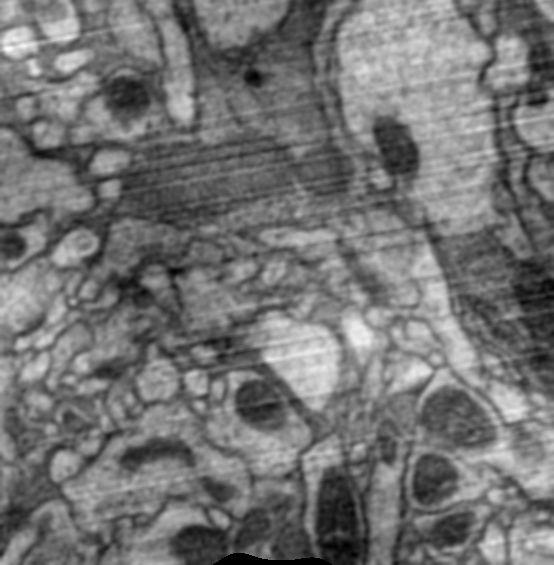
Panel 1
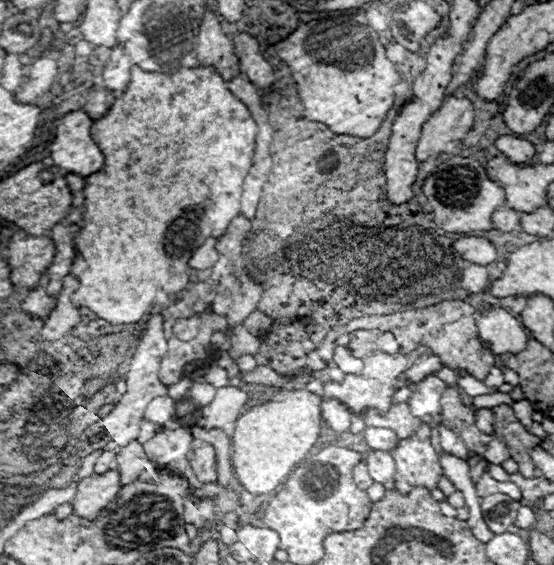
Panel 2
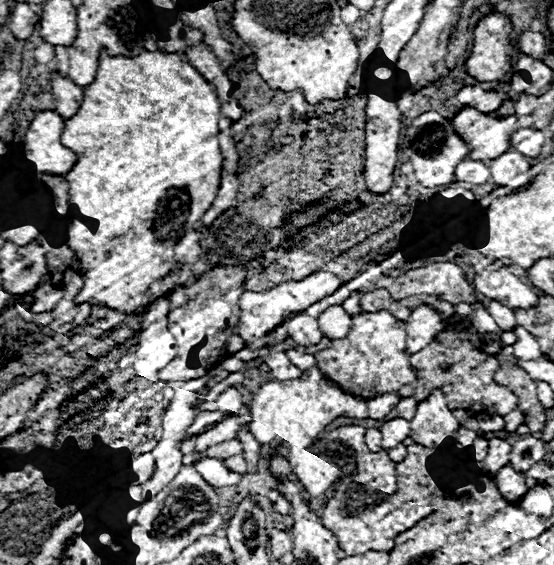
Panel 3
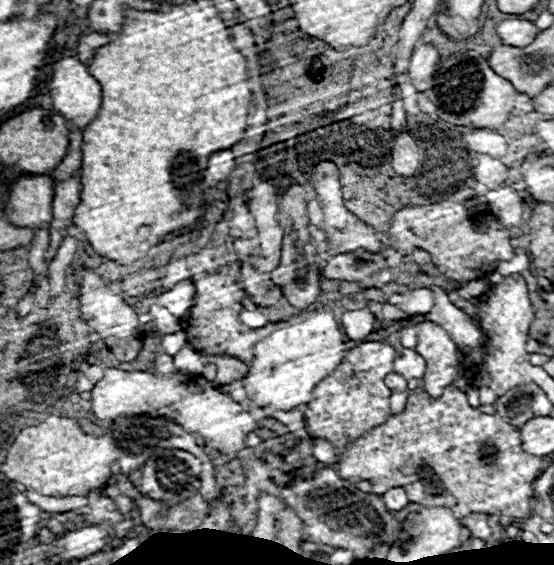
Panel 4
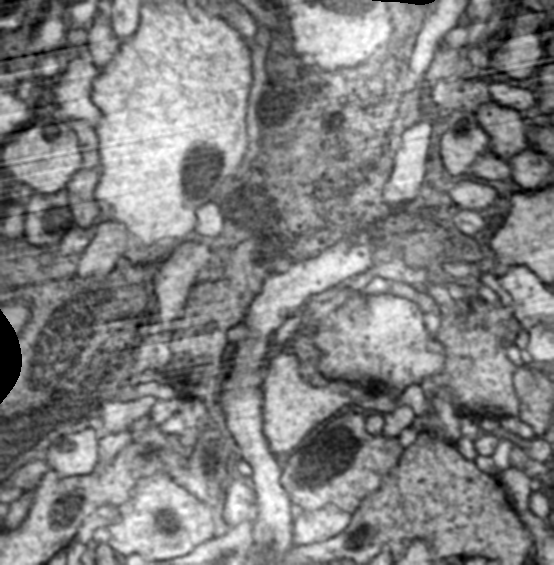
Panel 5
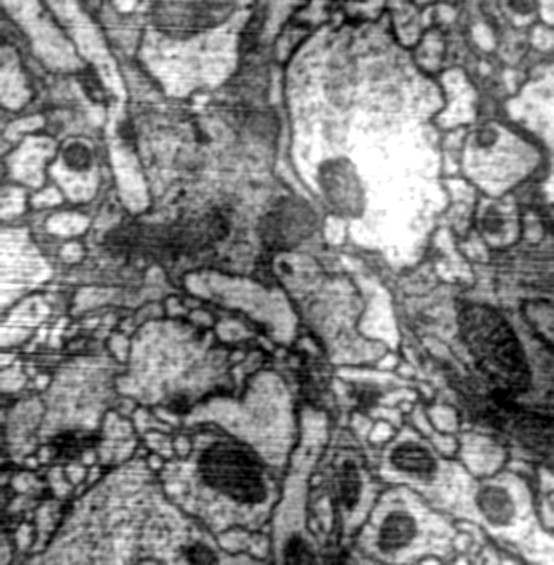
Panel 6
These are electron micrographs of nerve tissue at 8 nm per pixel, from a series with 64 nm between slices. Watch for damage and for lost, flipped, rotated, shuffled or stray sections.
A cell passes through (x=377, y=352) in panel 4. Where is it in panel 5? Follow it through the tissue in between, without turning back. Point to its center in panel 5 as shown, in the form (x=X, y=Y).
(x=338, y=468)

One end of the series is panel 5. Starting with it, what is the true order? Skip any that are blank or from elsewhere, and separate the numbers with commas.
5, 6, 3, 1, 2, 4

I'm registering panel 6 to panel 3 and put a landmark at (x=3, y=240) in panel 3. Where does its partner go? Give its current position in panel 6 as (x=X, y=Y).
(x=514, y=194)

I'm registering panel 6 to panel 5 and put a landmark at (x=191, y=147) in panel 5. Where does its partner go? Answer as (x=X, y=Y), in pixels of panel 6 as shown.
(x=349, y=156)

